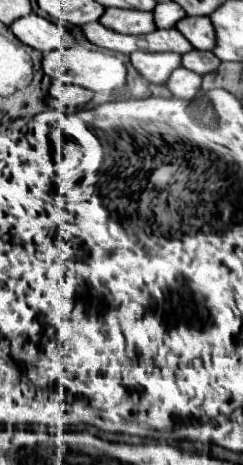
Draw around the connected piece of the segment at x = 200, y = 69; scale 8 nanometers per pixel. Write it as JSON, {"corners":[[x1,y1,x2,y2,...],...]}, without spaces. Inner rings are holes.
{"corners":[[199,49,185,53,183,61,185,61,185,63,183,63,185,69,189,69,189,71,193,71,193,73,197,73,197,75,213,73,213,71,217,71,217,67,221,65,221,61,215,59,215,53,211,53,211,51,199,51]]}

